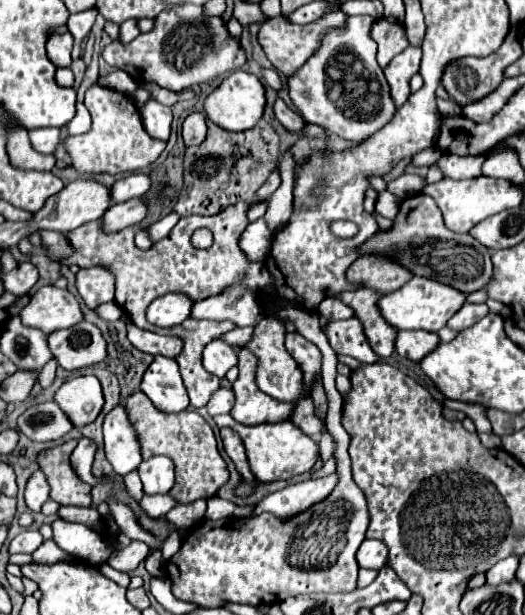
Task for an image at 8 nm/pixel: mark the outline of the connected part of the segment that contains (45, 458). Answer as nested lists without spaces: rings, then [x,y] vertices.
[[[75,440],[65,442],[63,446],[55,446],[51,450],[41,452],[39,466],[47,474],[51,484],[51,498],[57,504],[73,504],[73,506],[91,506],[91,486],[81,482],[79,476],[71,470],[71,450],[75,448]]]

